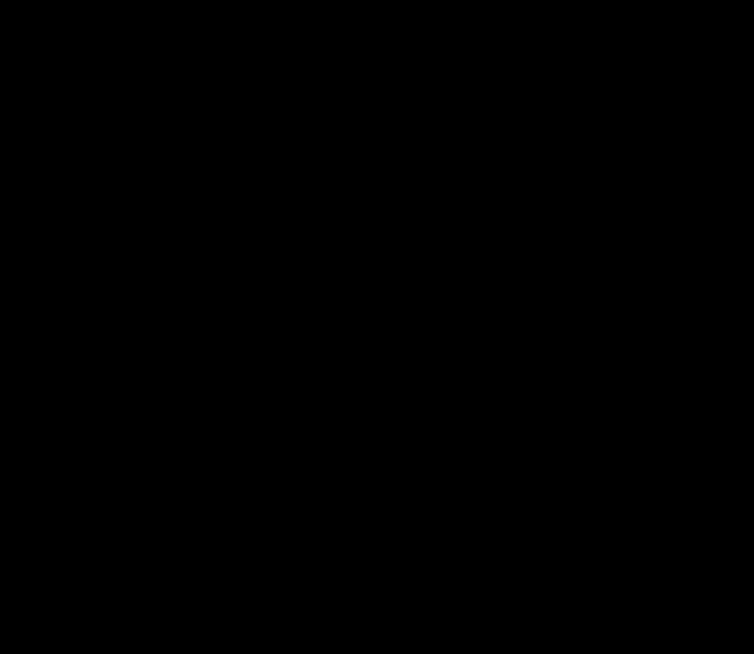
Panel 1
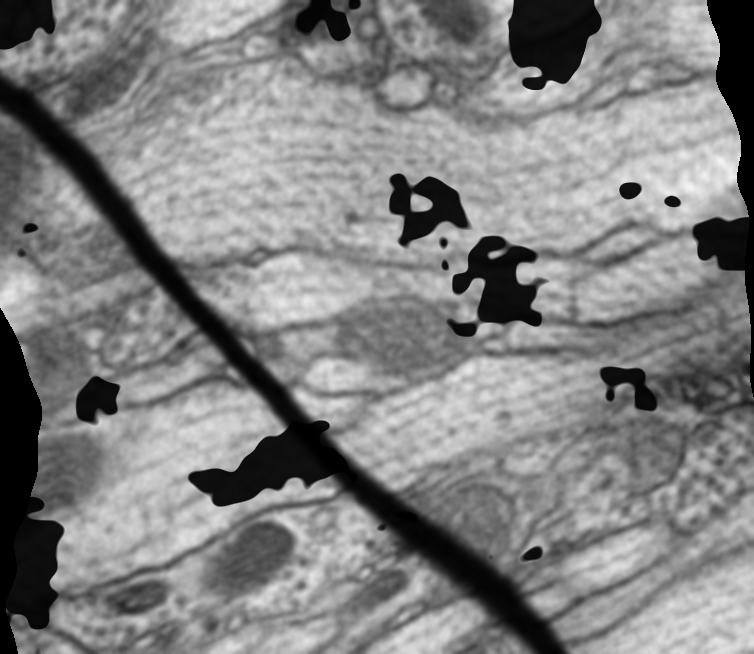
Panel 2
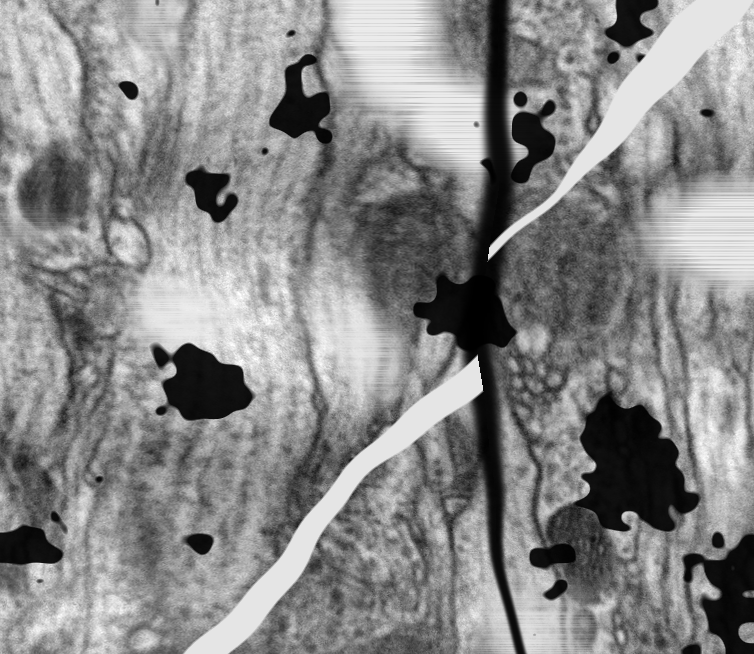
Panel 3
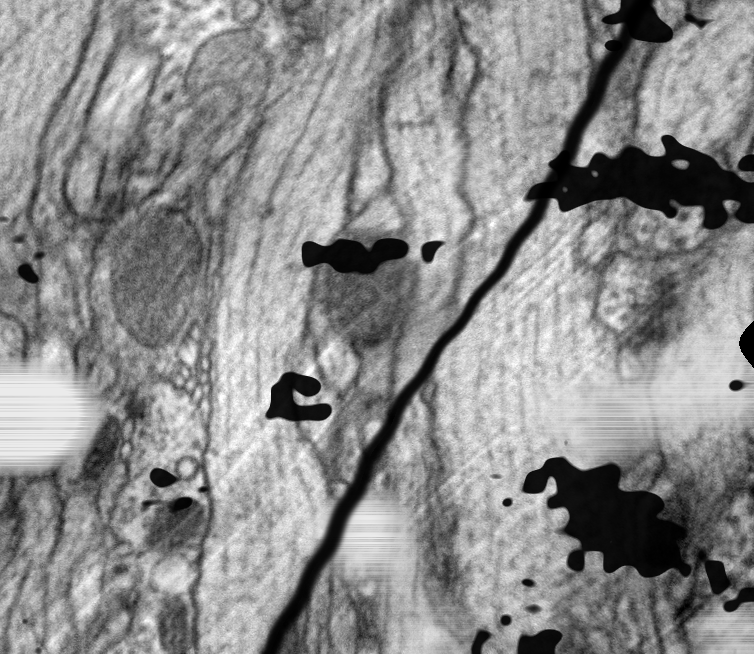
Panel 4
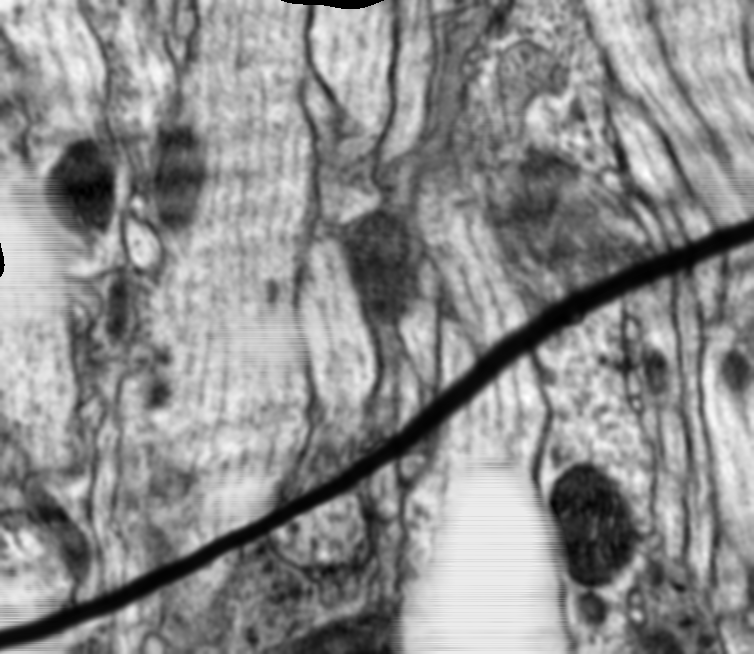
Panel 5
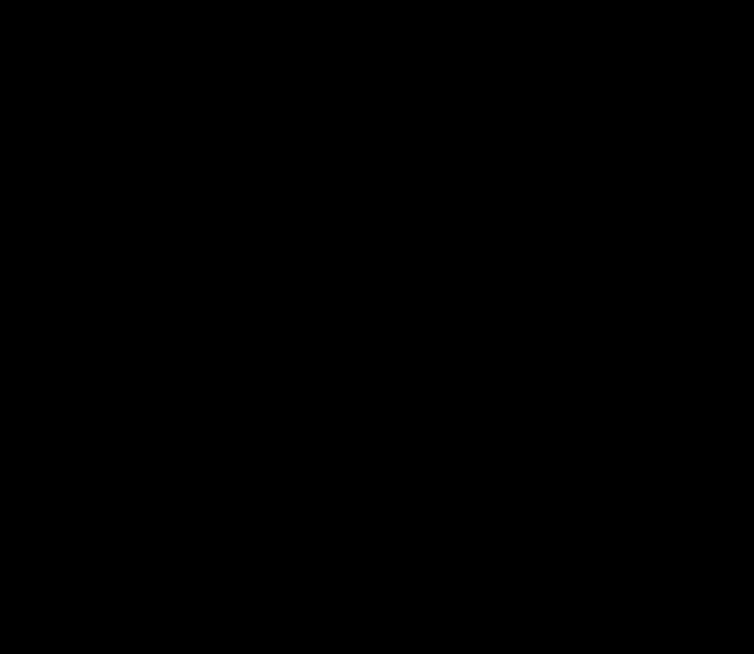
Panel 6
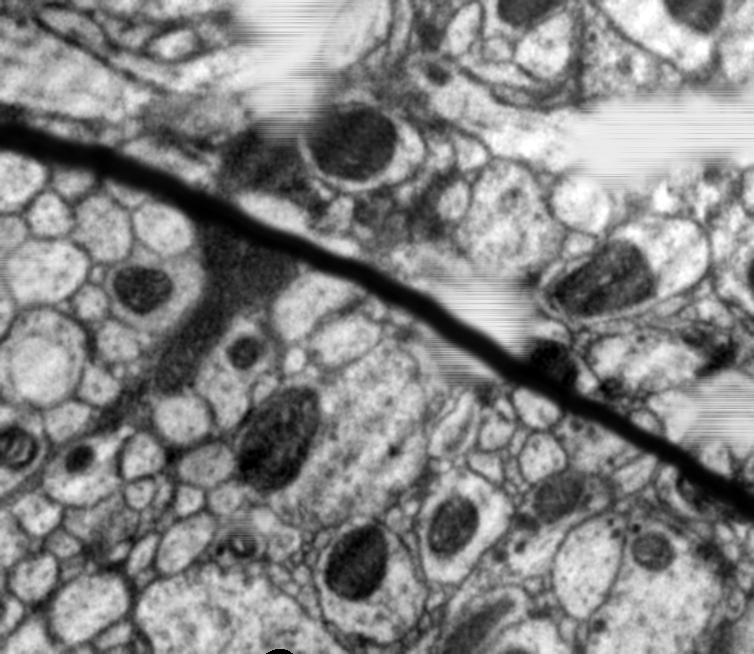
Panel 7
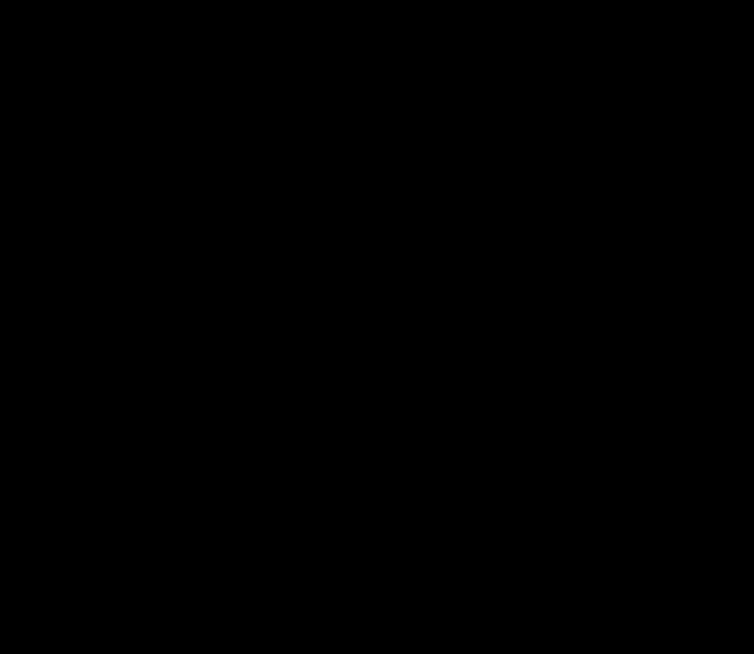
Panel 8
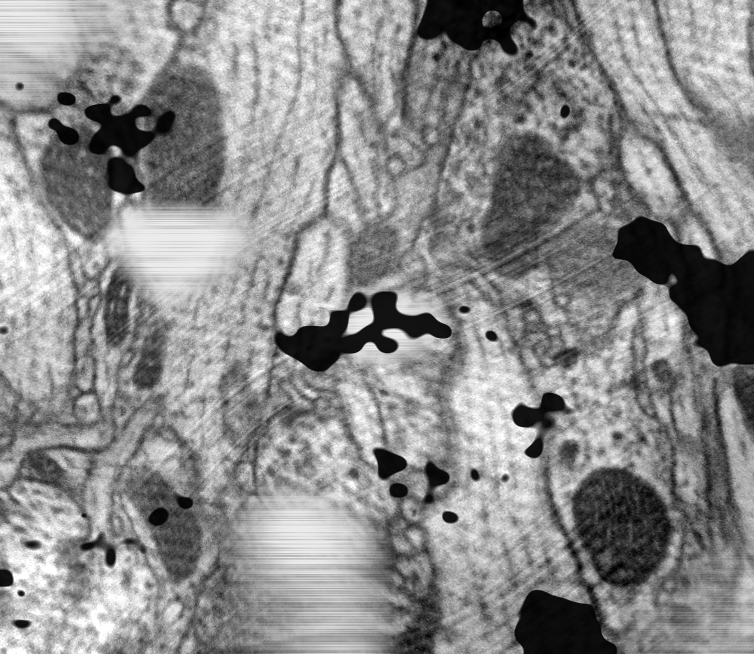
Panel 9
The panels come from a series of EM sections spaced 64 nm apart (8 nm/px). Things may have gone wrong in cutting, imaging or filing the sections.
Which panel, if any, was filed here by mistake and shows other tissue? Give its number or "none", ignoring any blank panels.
7

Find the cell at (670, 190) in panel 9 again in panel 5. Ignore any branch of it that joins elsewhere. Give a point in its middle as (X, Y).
(651, 162)

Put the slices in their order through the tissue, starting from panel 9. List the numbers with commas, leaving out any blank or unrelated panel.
9, 5, 3, 2, 4

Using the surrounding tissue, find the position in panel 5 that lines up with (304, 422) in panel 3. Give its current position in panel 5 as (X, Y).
(293, 439)

